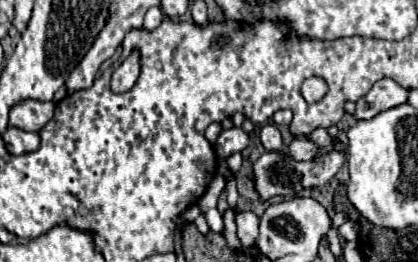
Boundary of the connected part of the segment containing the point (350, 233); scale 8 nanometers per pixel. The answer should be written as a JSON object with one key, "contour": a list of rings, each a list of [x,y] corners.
{"contour":[[[346,219],[340,227],[338,227],[338,233],[346,239],[346,241],[358,241],[359,235],[359,225],[357,222],[350,221],[350,219]]]}

